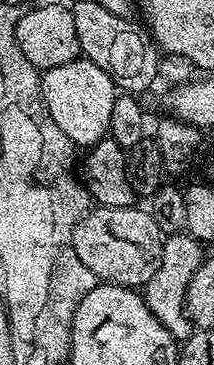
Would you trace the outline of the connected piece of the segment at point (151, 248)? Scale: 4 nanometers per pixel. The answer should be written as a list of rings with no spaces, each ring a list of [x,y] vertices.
[[[136,205],[126,208],[96,207],[85,213],[84,218],[74,227],[72,236],[74,251],[78,255],[78,259],[82,259],[82,263],[86,263],[86,267],[90,267],[90,271],[94,271],[94,275],[101,282],[138,289],[149,282],[158,269],[158,263],[161,262],[164,234],[159,229],[151,212],[137,207]]]

